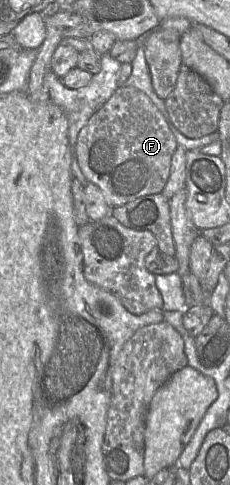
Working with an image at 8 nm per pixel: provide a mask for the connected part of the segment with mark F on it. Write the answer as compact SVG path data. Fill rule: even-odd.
M120 85L79 131L75 156L87 182L98 186L106 203L114 208L142 196L161 193L169 178L171 159L177 147L164 116L150 98L135 87Z

